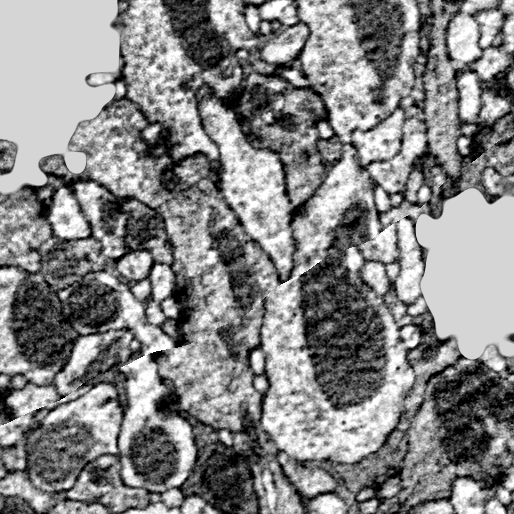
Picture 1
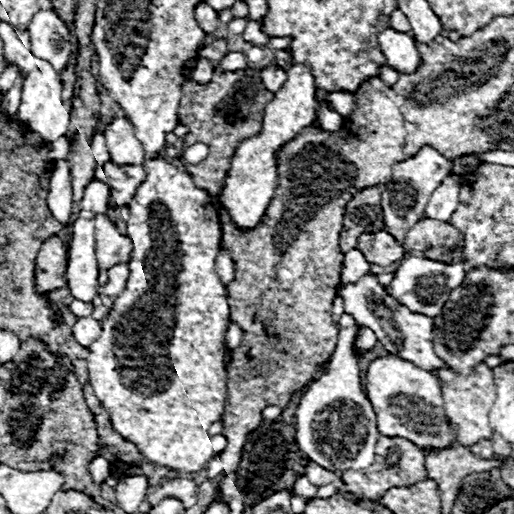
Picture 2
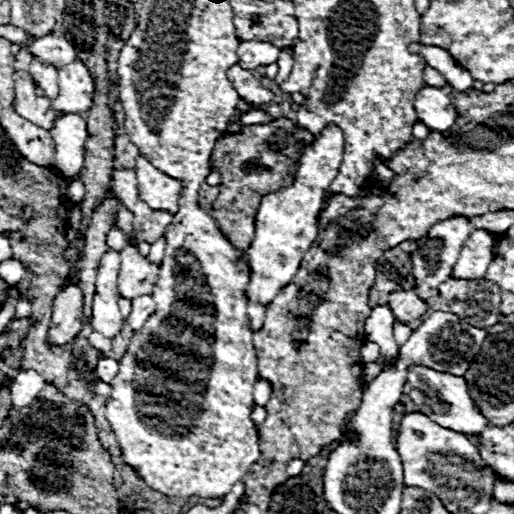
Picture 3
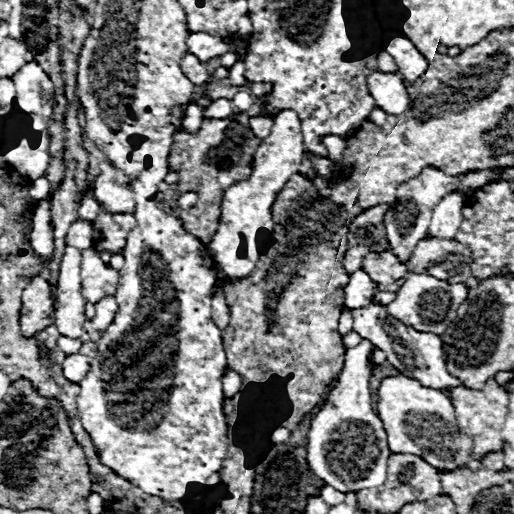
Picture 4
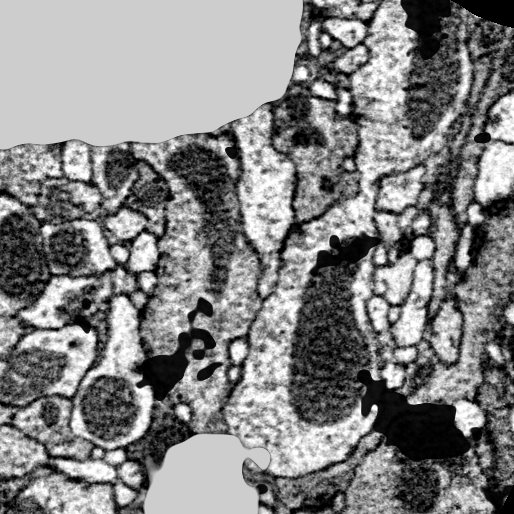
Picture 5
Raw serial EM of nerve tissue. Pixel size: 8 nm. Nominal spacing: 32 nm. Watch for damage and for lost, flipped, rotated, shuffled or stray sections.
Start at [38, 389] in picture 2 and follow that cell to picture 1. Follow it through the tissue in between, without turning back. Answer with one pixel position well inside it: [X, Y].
[467, 414]

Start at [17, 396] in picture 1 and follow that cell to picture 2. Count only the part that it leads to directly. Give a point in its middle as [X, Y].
[469, 399]

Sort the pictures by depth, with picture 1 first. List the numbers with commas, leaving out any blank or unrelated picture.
1, 3, 5, 4, 2

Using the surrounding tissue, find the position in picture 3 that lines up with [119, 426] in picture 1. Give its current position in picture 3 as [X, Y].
[400, 457]

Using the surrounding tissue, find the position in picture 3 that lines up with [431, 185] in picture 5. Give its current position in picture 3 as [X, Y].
[128, 174]

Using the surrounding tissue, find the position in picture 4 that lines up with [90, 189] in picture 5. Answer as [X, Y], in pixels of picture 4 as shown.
[426, 245]

